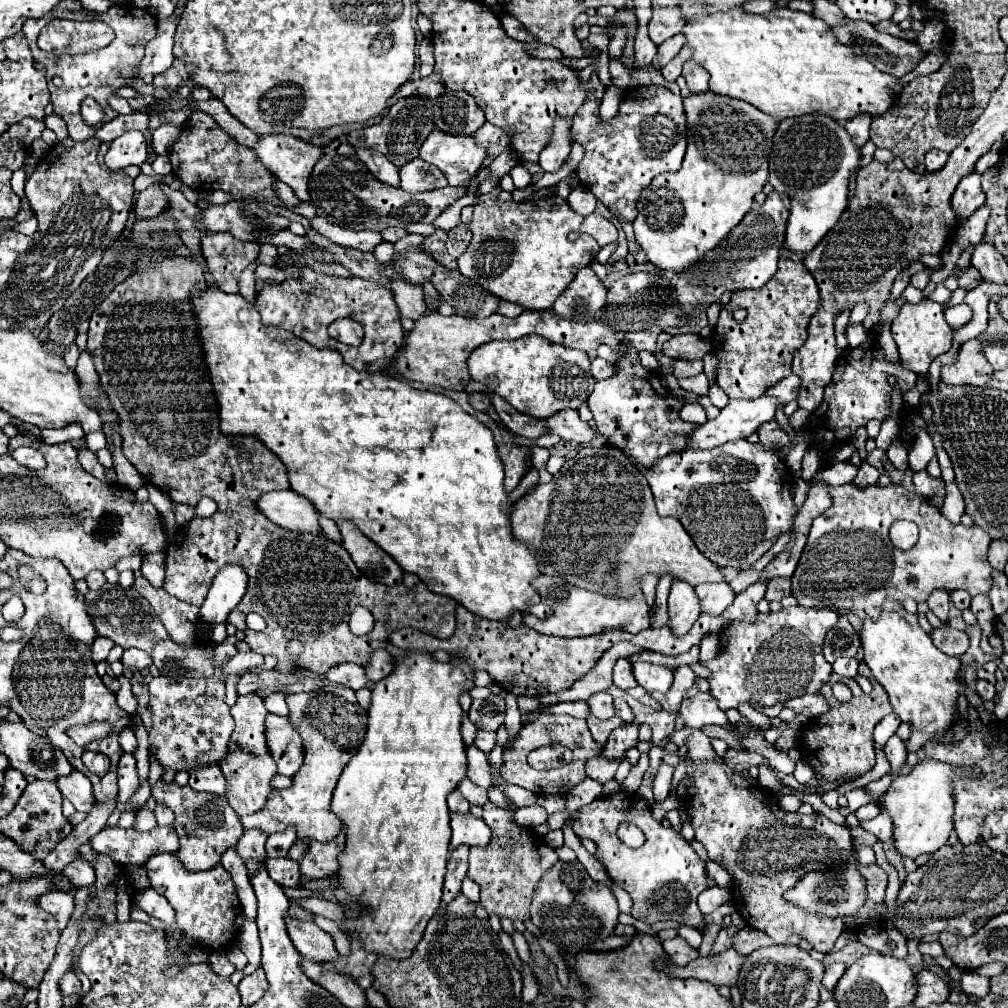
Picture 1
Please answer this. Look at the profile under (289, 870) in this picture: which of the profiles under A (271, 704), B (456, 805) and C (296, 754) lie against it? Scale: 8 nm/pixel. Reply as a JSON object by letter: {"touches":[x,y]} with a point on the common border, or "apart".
{"A":"apart","B":"apart","C":"apart"}

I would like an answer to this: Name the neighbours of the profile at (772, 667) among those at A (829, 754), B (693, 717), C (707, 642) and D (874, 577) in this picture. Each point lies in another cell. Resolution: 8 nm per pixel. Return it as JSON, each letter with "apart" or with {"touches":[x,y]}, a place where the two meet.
{"A":{"touches":[825,682]},"B":{"touches":[717,702]},"C":{"touches":[715,654]},"D":{"touches":[819,608]}}

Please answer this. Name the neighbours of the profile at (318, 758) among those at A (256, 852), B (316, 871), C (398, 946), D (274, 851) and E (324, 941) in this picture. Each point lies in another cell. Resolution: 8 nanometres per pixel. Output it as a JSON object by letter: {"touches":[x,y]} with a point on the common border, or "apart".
{"A":{"touches":[257,829]},"B":{"touches":[326,841]},"C":{"touches":[343,770]},"D":{"touches":[284,829]},"E":"apart"}

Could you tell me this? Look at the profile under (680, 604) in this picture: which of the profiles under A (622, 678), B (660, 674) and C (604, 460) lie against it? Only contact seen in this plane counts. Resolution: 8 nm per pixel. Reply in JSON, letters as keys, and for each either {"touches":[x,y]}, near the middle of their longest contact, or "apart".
{"A":"apart","B":"apart","C":{"touches":[685,581]}}

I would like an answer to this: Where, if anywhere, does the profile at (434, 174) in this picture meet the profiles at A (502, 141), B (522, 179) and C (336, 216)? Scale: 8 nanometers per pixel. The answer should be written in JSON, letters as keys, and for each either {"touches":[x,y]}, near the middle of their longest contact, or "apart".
{"A":"apart","B":"apart","C":{"touches":[422,191]}}

